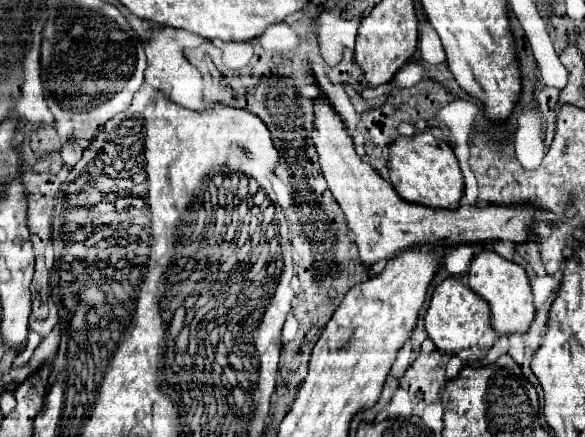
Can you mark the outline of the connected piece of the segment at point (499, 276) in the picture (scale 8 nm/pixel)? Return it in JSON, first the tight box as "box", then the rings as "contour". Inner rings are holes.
{"box":[467,248,535,336],"contour":[[[483,248],[479,254],[473,256],[467,272],[467,280],[469,280],[469,288],[489,302],[493,314],[491,324],[499,336],[513,334],[513,332],[527,332],[535,316],[535,306],[533,306],[533,292],[529,286],[529,278],[519,264],[505,260],[491,248]]]}

